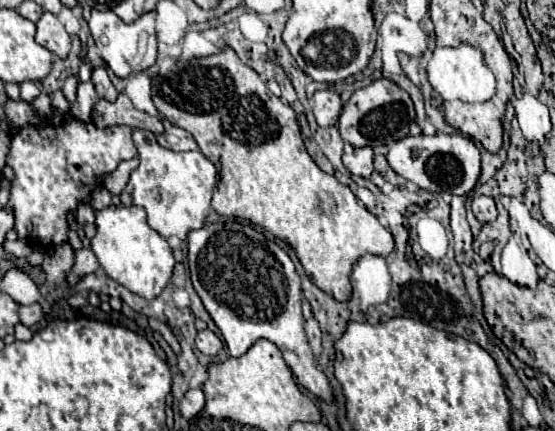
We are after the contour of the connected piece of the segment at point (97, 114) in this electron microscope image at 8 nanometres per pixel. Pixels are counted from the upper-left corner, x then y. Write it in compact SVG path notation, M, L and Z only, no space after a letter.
M119 95L117 101L109 103L105 99L99 99L93 107L91 113L91 121L97 127L111 127L111 125L129 125L133 129L147 129L151 133L161 133L163 131L163 123L157 117L151 117L139 109L133 107L133 103L129 101L127 95Z

